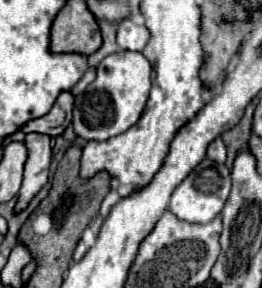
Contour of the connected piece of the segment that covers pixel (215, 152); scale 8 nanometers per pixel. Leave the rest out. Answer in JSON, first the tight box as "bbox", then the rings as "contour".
{"bbox":[206,139,226,163],"contour":[[[214,139],[210,145],[208,145],[208,153],[206,153],[208,159],[216,161],[216,163],[224,163],[226,161],[226,147],[222,143],[222,139]]]}

